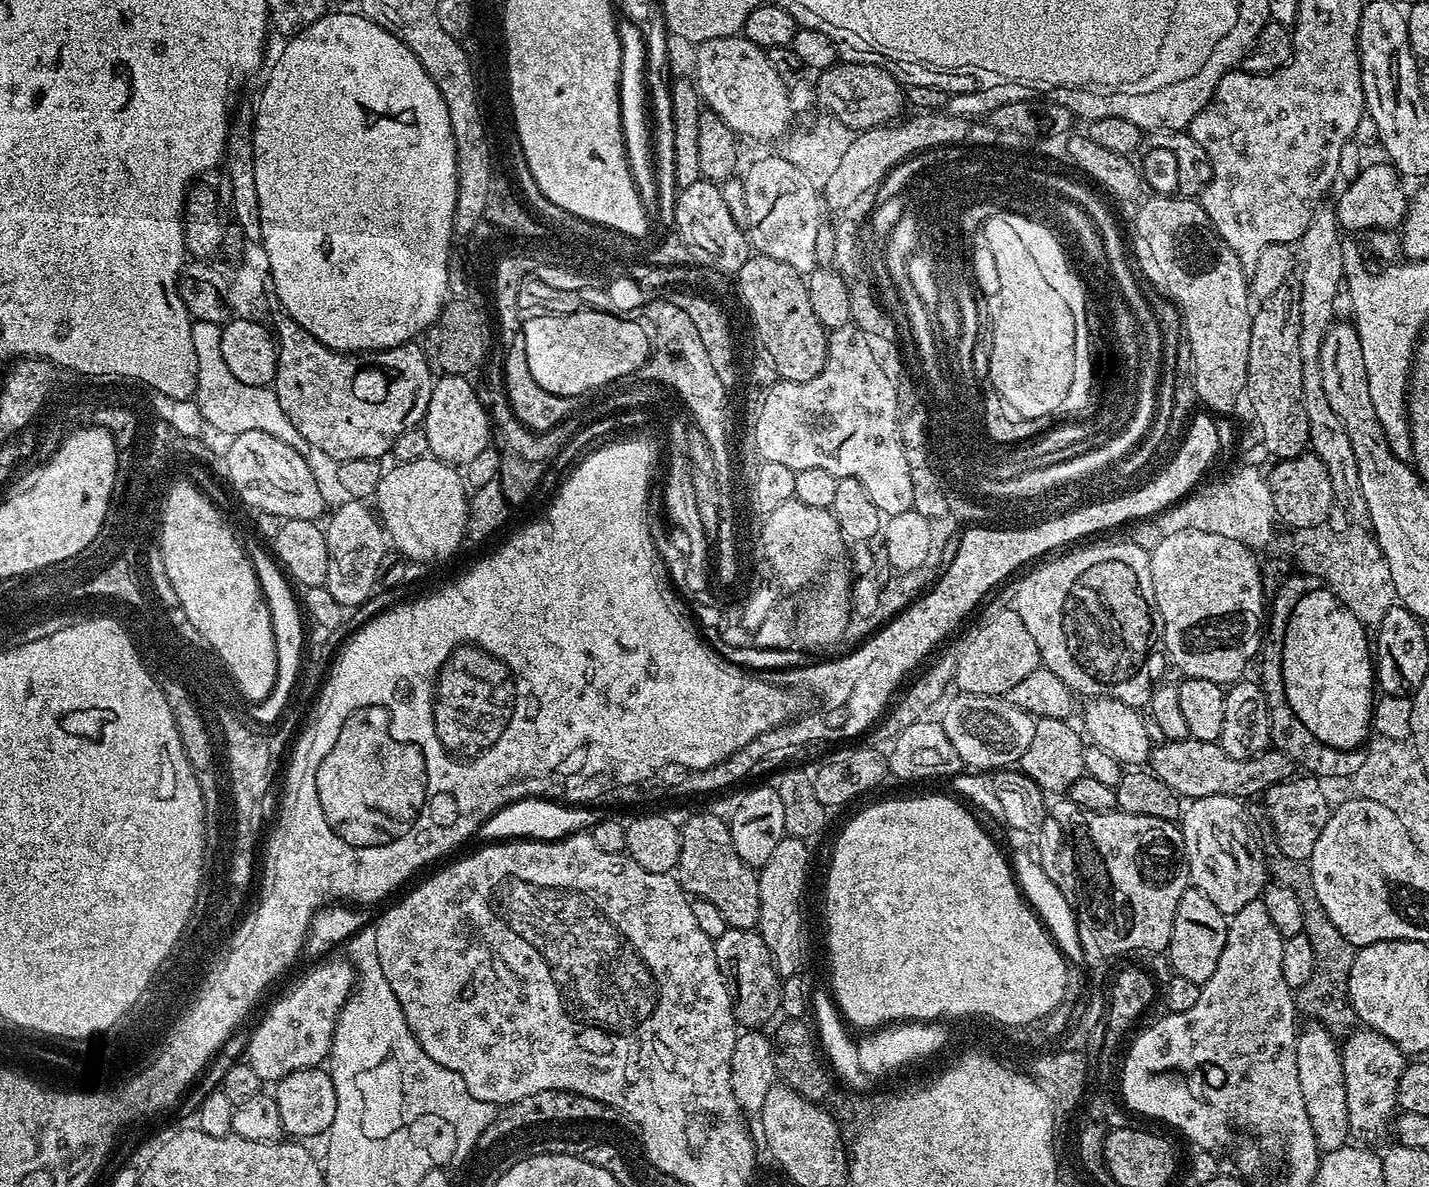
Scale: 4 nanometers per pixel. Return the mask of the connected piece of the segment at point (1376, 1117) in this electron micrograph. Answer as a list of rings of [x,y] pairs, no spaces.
[[[1360,1026],[1348,1033],[1340,1048],[1340,1056],[1342,1074],[1345,1075],[1346,1112],[1349,1114],[1350,1133],[1365,1145],[1375,1145],[1375,1140],[1389,1135],[1390,1125],[1397,1115],[1398,1078],[1402,1078],[1406,1053],[1373,1028]]]

